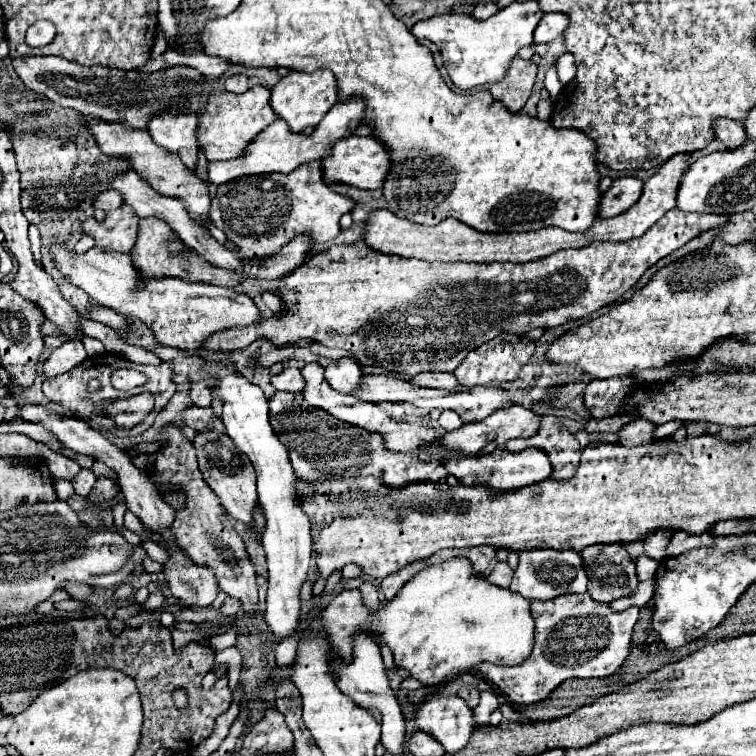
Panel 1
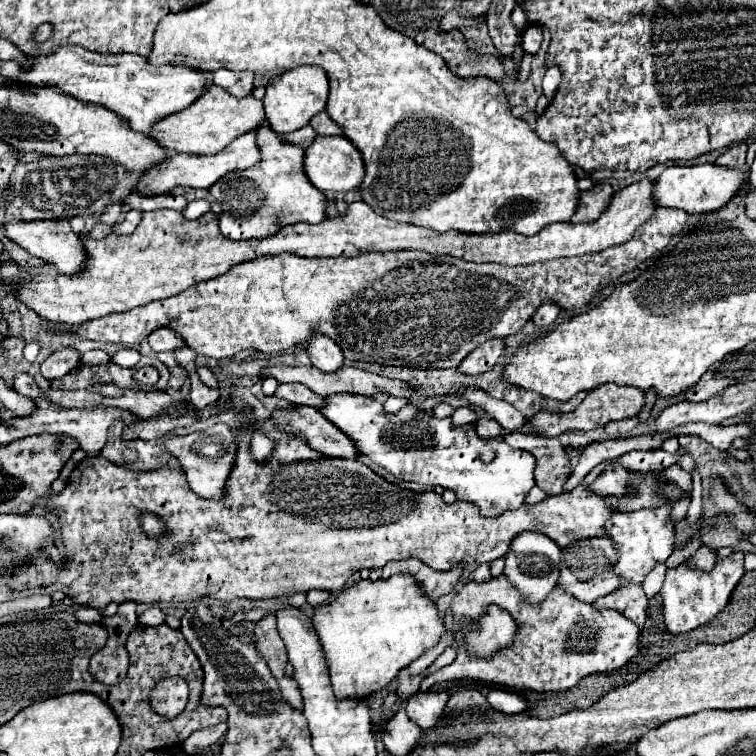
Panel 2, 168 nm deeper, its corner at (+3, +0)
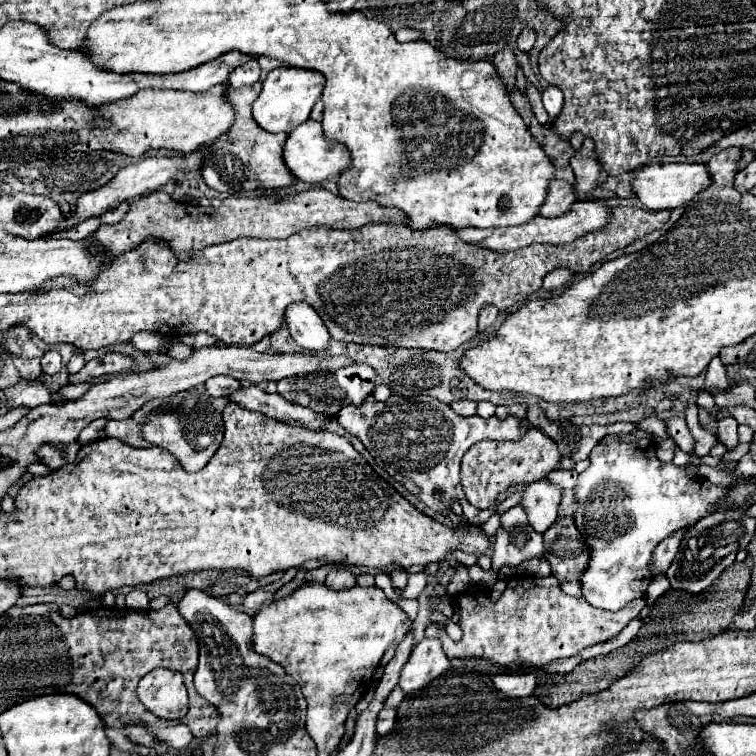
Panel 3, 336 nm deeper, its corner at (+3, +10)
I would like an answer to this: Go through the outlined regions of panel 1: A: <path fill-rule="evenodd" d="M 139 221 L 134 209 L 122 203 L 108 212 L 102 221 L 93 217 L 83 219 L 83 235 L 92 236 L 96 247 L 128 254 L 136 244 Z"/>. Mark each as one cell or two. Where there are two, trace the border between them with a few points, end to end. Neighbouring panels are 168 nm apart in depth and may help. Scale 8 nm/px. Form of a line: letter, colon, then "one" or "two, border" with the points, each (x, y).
A: one

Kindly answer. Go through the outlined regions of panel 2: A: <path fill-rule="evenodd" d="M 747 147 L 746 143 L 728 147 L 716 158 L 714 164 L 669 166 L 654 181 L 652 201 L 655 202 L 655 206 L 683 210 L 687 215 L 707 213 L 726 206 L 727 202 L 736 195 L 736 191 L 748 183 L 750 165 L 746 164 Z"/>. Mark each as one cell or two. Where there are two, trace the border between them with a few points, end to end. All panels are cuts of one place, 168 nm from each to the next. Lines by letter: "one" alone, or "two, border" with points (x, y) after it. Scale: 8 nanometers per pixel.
A: two, border (714, 164), (728, 167), (740, 167), (745, 164)

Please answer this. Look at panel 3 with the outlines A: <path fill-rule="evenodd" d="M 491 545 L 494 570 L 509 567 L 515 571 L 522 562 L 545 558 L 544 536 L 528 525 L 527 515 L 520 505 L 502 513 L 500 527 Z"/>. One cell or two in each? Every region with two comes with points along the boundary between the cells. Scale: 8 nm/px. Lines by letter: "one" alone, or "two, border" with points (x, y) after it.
A: one

